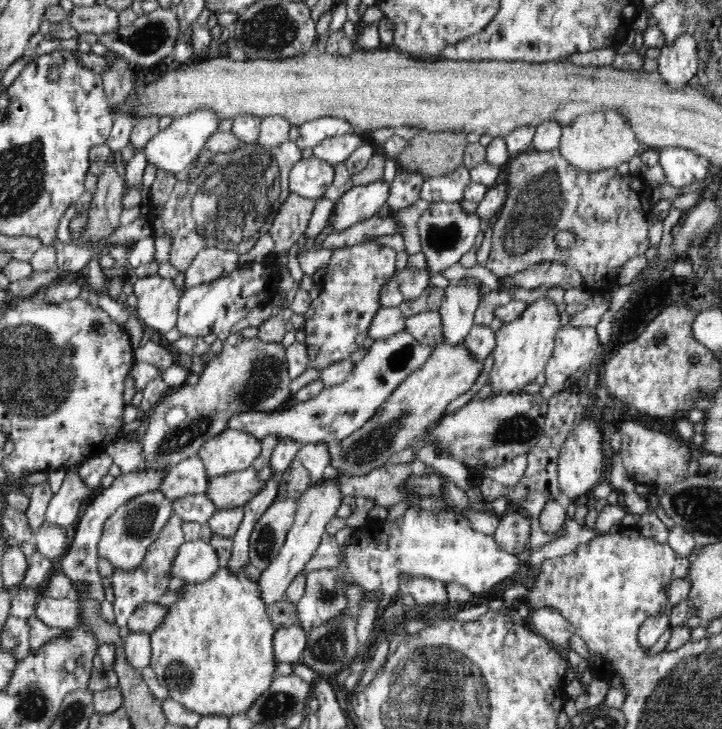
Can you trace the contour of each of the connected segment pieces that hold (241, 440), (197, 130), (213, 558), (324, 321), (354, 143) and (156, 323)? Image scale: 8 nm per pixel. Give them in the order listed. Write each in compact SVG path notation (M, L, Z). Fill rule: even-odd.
M226 429L201 446L199 458L210 479L251 468L260 454L260 441L252 435Z
M203 107L202 110L196 110L192 114L186 114L186 116L172 121L168 128L155 134L154 138L151 138L143 148L148 164L152 164L157 170L165 170L173 175L182 172L194 161L194 157L199 154L202 145L208 141L209 136L217 131L219 122L217 115L213 114L209 107Z
M198 539L180 546L172 566L172 578L184 578L191 584L204 583L221 566L216 547Z
M377 240L366 241L335 250L321 276L317 292L305 312L307 346L310 367L322 370L344 359L360 354L362 340L369 336L369 328L380 304L382 286L395 278L396 251Z
M353 132L342 136L333 136L322 140L313 148L314 156L331 165L343 163L353 152L364 145L364 140Z
M156 274L134 278L132 285L137 298L133 315L139 321L164 334L176 326L181 291L172 279Z

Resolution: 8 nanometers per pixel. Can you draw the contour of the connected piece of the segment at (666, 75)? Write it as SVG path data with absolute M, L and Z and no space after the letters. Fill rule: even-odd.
M684 34L672 47L664 47L659 55L657 71L670 90L682 90L697 75L698 45L693 36Z

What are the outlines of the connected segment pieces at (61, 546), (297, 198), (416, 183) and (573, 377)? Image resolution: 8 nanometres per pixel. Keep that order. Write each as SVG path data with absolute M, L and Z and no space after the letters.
M45 521L41 528L38 528L34 542L40 554L59 561L69 550L72 534L72 530L63 530L60 526Z
M290 193L274 217L270 236L275 242L275 253L288 251L297 238L307 229L314 199Z
M402 170L390 184L388 204L393 211L406 208L419 200L425 176L418 171Z
M566 325L557 330L555 345L545 366L546 386L555 393L573 387L582 378L598 348L596 327Z

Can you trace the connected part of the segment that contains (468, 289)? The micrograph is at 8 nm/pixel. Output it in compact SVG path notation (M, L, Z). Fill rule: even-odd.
M462 278L445 288L439 313L442 321L443 341L451 345L462 343L474 324L480 302L481 285L474 278Z

